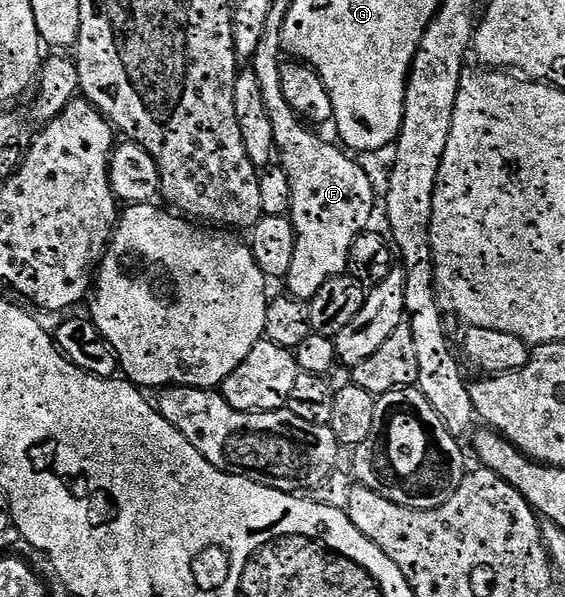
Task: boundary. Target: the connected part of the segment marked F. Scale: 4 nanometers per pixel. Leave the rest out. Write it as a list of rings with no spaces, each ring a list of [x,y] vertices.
[[[269,28],[260,35],[257,46],[257,82],[256,85],[265,97],[265,109],[269,111],[269,119],[273,125],[273,145],[279,151],[280,165],[289,174],[289,182],[293,185],[293,204],[291,221],[297,230],[297,251],[295,260],[287,275],[288,293],[298,300],[316,299],[322,288],[333,278],[340,278],[350,269],[353,257],[353,245],[360,234],[366,233],[369,221],[373,218],[373,205],[377,202],[377,194],[373,191],[373,182],[369,174],[340,145],[332,146],[324,142],[317,134],[308,130],[306,123],[298,117],[296,111],[289,107],[284,99],[281,83],[282,63],[277,63],[277,54],[273,49],[279,46],[279,34],[276,29]]]

